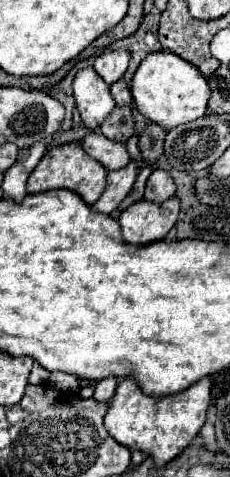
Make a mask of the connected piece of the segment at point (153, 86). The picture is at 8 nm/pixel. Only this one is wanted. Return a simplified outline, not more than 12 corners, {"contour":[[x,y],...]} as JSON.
{"contour":[[167,50],[149,54],[131,94],[167,130],[205,116],[205,76]]}

